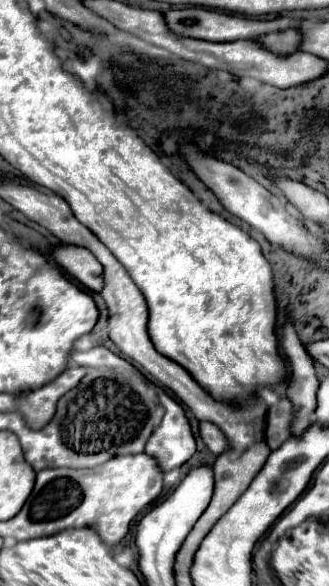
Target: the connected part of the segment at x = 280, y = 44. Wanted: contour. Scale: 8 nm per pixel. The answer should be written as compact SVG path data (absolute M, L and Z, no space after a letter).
M289 29L289 31L281 31L281 33L269 33L269 35L263 35L259 37L257 41L271 49L271 51L277 51L279 55L287 55L287 53L293 53L297 49L297 43L299 43L299 33L295 29Z

